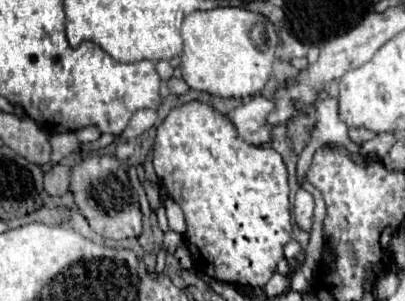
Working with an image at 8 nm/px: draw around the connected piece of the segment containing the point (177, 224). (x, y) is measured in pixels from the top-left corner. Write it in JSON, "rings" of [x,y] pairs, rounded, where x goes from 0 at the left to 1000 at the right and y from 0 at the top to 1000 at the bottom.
{"rings":[[[410,648],[410,654],[400,661],[400,674],[405,674],[405,688],[410,688],[410,721],[415,721],[420,761],[449,781],[449,774],[459,767],[459,734],[454,734],[454,708],[449,708],[444,681],[440,681],[420,648]]]}

